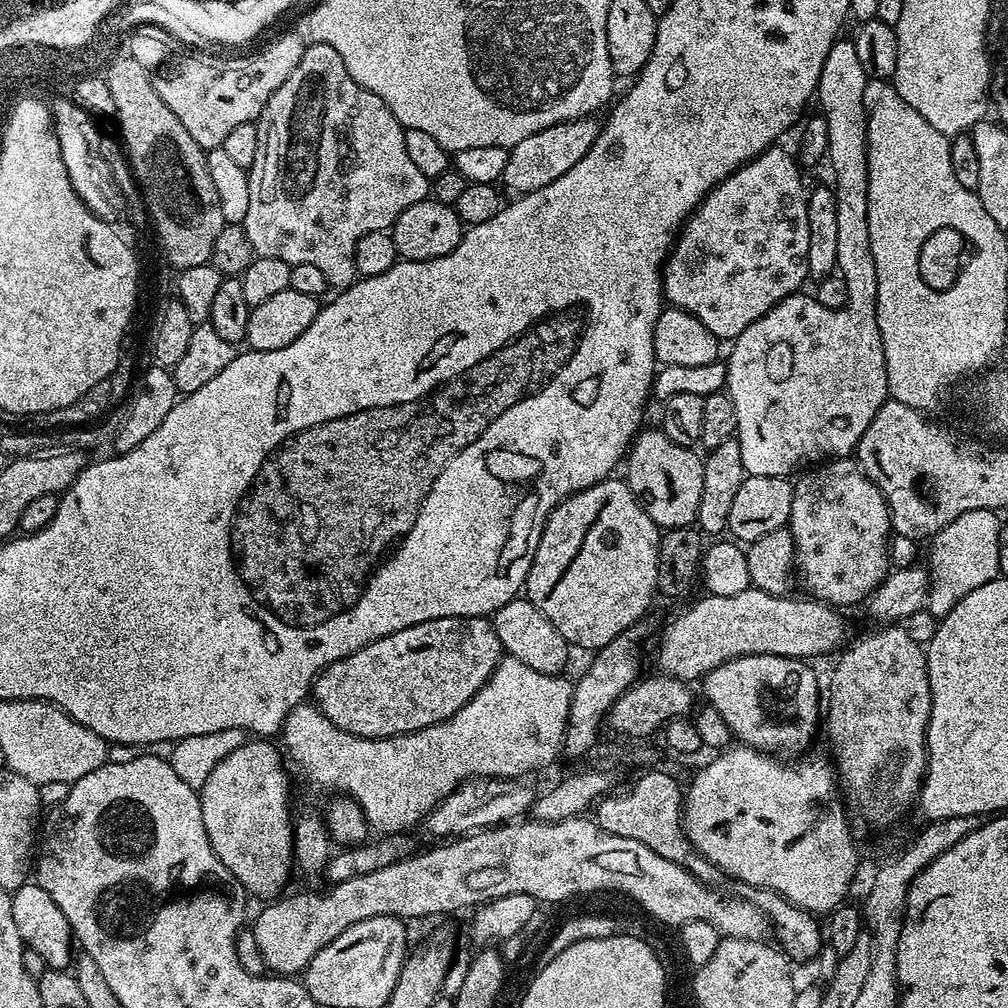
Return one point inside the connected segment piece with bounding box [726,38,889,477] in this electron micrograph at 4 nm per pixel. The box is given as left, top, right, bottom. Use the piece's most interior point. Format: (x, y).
(806, 379)

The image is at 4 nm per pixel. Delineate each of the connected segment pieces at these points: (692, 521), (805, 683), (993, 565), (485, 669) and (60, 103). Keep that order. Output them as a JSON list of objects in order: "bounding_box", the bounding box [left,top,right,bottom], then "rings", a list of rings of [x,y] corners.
[{"bounding_box":[626,427,704,528],"rings":[[[659,427],[647,428],[636,433],[636,439],[628,450],[626,483],[657,528],[691,528],[696,524],[698,502],[702,502],[704,461],[701,453],[678,446],[678,442],[670,442],[670,438]]]},{"bounding_box":[703,654,822,754],"rings":[[[750,654],[749,656],[739,656],[733,660],[727,660],[722,666],[718,666],[714,670],[710,670],[708,675],[703,677],[704,684],[704,700],[714,706],[714,710],[718,710],[718,714],[722,714],[722,718],[726,718],[726,726],[730,726],[733,737],[741,745],[750,748],[759,748],[762,752],[769,754],[779,753],[779,748],[785,748],[788,752],[796,752],[792,754],[804,754],[809,751],[808,748],[812,744],[812,739],[816,736],[816,727],[822,724],[822,684],[816,681],[816,672],[812,669],[811,663],[803,660],[795,660],[789,656],[775,656],[774,654]]]},{"bounding_box":[925,509,1002,619],"rings":[[[995,509],[970,510],[954,518],[953,522],[930,538],[928,598],[925,607],[933,619],[945,617],[971,590],[999,577],[998,542],[1002,520],[998,516]]]},{"bounding_box":[310,616,501,740],"rings":[[[483,616],[434,618],[430,622],[418,622],[414,626],[406,626],[406,630],[398,630],[394,634],[386,634],[386,638],[378,638],[374,642],[362,646],[362,650],[358,650],[338,662],[334,662],[316,677],[310,696],[316,707],[320,709],[320,713],[328,718],[330,722],[334,722],[334,726],[338,726],[338,730],[346,730],[346,734],[354,734],[371,740],[385,740],[391,736],[401,736],[407,732],[417,732],[426,726],[434,726],[438,722],[448,720],[454,714],[458,714],[458,710],[462,710],[462,706],[466,706],[466,702],[472,700],[474,694],[478,694],[478,690],[482,690],[482,686],[494,674],[494,670],[499,666],[501,659],[500,639],[496,631],[492,629],[491,619]]]},{"bounding_box":[49,97,122,221],"rings":[[[55,97],[49,105],[49,112],[52,115],[52,126],[58,138],[59,152],[62,154],[63,164],[66,166],[66,172],[70,176],[75,192],[100,220],[116,221],[122,206],[121,193],[119,189],[113,189],[112,186],[113,191],[111,190],[108,184],[109,180],[110,184],[112,180],[111,167],[102,158],[98,146],[92,145],[86,136],[86,128],[97,127],[97,121],[91,113],[64,97]]]}]

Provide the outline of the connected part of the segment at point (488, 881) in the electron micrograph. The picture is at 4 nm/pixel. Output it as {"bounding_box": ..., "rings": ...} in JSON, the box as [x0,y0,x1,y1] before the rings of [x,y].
{"bounding_box":[250,818,770,978],"rings":[[[573,818],[562,822],[529,819],[528,824],[522,823],[509,822],[452,838],[437,843],[440,845],[429,852],[413,851],[403,860],[382,866],[382,870],[370,870],[370,874],[358,874],[354,878],[346,878],[346,882],[341,884],[332,884],[325,892],[307,890],[296,892],[293,896],[284,894],[265,903],[268,905],[250,924],[250,931],[258,941],[258,950],[262,950],[265,969],[285,978],[303,973],[310,958],[314,958],[322,946],[334,942],[334,938],[338,938],[342,930],[354,926],[354,922],[366,922],[366,918],[399,916],[412,922],[415,916],[440,916],[443,912],[456,912],[459,908],[472,910],[510,894],[526,894],[537,902],[544,903],[545,900],[548,904],[560,904],[571,896],[584,896],[587,892],[621,892],[634,903],[641,904],[653,921],[656,919],[664,924],[683,926],[695,920],[705,920],[714,925],[724,938],[764,940],[769,935],[770,921],[751,899],[739,900],[736,896],[715,892],[712,886],[699,880],[682,865],[670,862],[670,858],[662,858],[662,854],[654,854],[650,846],[642,846],[642,842],[634,842],[634,838],[606,834],[606,830],[597,826],[595,819]]]}

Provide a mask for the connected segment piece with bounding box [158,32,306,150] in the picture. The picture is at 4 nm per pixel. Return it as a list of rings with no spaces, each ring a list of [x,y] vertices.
[[[284,32],[277,40],[267,41],[263,45],[264,56],[252,50],[248,56],[232,56],[229,60],[210,54],[206,58],[180,62],[176,73],[170,74],[170,77],[162,76],[158,94],[162,102],[178,114],[178,122],[190,130],[190,138],[194,138],[200,148],[219,148],[234,126],[250,124],[263,117],[266,102],[274,90],[290,78],[294,66],[298,66],[302,58],[306,40],[301,36]]]

